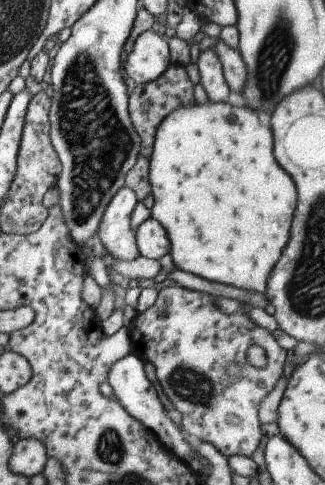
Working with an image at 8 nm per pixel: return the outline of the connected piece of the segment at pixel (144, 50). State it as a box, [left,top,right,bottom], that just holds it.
[123,29,171,85]

